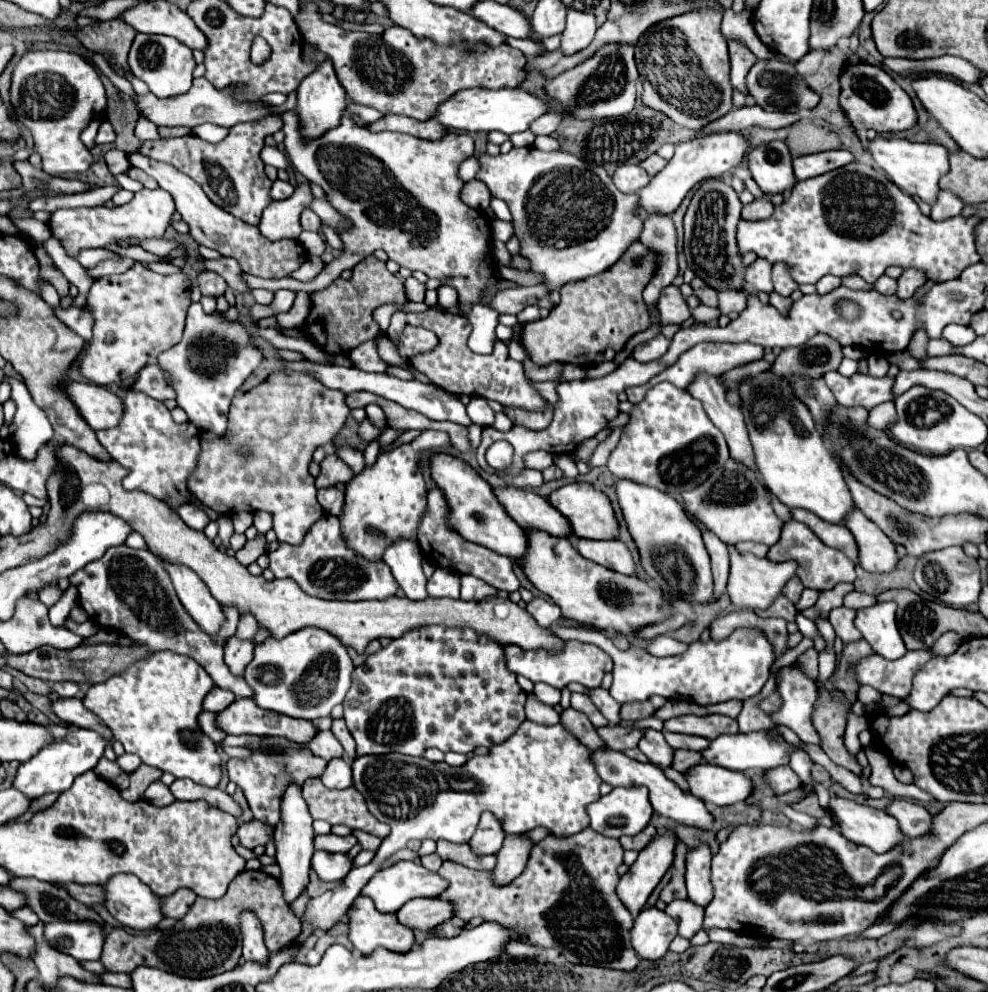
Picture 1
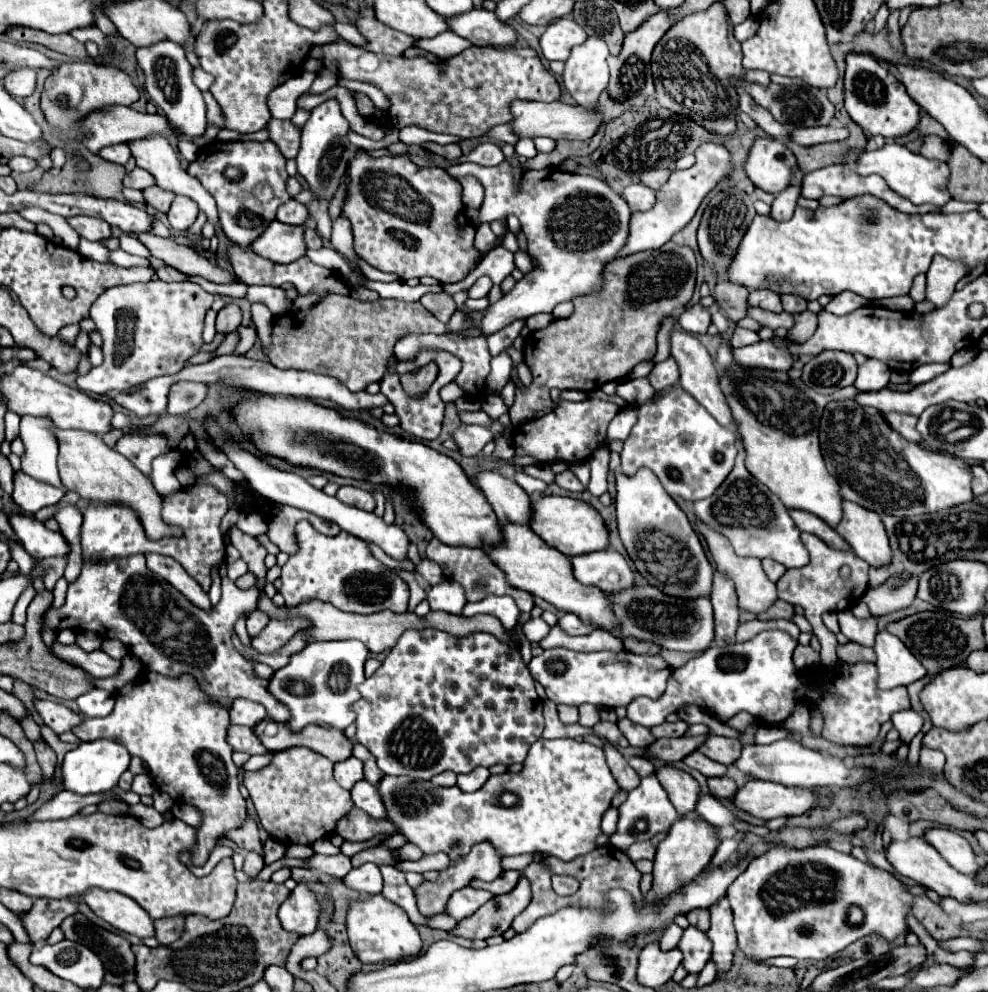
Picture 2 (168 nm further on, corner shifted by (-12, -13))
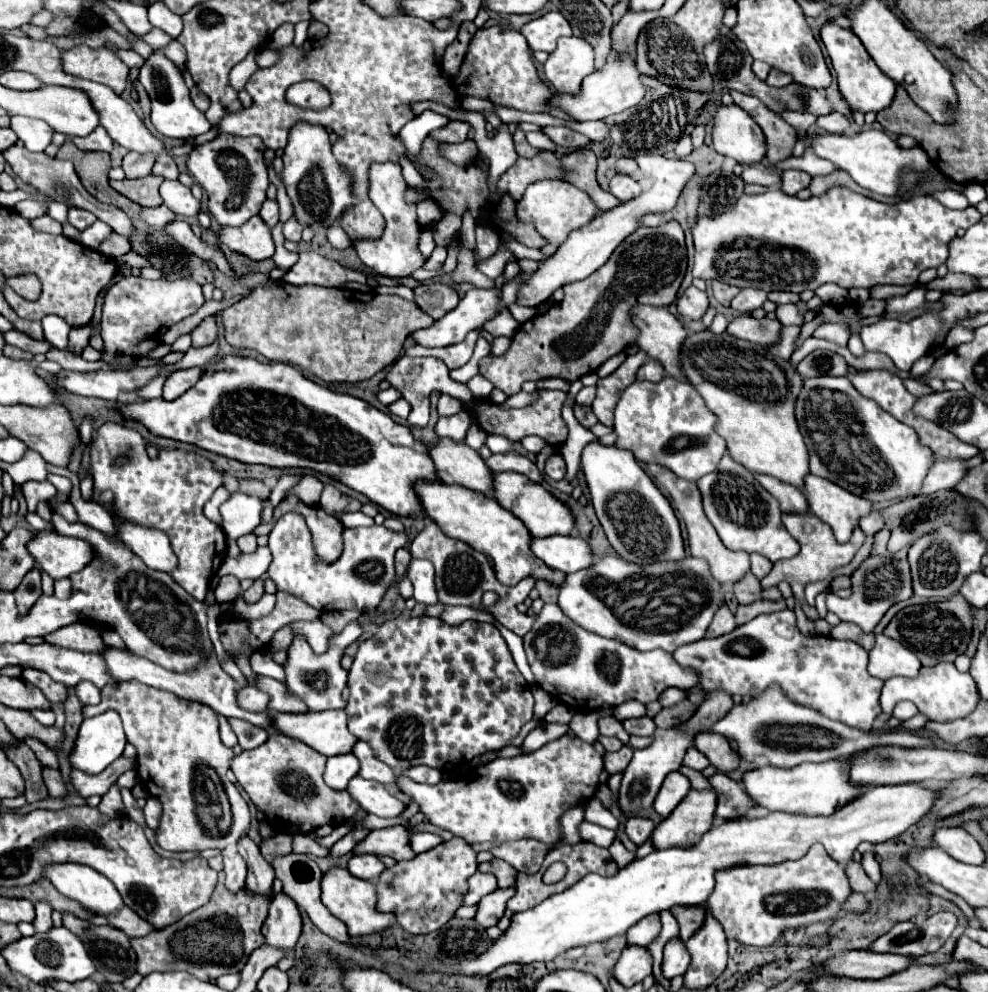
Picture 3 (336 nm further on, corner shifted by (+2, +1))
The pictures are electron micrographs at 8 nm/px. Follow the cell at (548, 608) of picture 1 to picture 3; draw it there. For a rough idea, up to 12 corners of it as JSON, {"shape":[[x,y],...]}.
{"shape":[[602,555],[560,609],[638,651],[700,641],[726,603],[700,557]]}

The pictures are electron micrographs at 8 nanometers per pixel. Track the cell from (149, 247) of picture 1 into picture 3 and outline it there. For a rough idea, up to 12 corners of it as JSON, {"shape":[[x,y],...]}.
{"shape":[[96,221],[84,229],[78,243],[98,249],[102,239],[112,233],[110,227]]}

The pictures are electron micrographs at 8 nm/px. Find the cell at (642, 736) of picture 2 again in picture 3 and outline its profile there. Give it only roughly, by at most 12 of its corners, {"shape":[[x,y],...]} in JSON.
{"shape":[[650,717],[622,723],[630,735],[652,737],[656,725]]}

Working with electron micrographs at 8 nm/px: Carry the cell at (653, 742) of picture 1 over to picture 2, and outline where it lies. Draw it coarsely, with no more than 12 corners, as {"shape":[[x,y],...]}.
{"shape":[[662,765],[656,777],[680,817],[694,811],[700,787],[690,773]]}

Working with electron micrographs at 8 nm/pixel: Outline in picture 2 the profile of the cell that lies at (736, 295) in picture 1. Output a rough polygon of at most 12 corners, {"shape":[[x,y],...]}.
{"shape":[[748,307],[748,317],[762,327],[790,329],[794,319],[790,313],[770,313],[760,307]]}

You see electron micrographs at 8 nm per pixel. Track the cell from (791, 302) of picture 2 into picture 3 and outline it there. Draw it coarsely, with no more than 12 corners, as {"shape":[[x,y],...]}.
{"shape":[[772,291],[768,295],[774,303],[798,303],[800,295],[786,291]]}

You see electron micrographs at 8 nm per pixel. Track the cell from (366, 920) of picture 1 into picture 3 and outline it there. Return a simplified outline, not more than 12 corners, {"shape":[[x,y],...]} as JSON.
{"shape":[[330,867],[322,903],[350,937],[388,929],[394,917],[374,909],[374,883]]}

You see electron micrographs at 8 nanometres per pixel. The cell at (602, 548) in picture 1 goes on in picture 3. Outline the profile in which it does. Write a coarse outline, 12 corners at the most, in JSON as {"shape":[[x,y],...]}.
{"shape":[[574,535],[532,537],[530,551],[550,569],[592,565],[588,543]]}

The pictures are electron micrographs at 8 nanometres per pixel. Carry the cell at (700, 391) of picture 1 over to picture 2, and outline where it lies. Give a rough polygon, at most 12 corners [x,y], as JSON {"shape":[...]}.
{"shape":[[684,331],[672,333],[680,387],[720,425],[732,411],[706,347]]}

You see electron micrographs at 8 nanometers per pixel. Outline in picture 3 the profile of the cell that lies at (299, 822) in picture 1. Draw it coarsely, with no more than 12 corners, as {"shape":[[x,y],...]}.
{"shape":[[284,893],[270,901],[262,935],[290,957],[302,931],[300,911]]}

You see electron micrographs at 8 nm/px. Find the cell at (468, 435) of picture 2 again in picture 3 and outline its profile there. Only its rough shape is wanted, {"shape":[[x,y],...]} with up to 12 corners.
{"shape":[[520,391],[504,403],[506,407],[526,407],[538,391]]}

